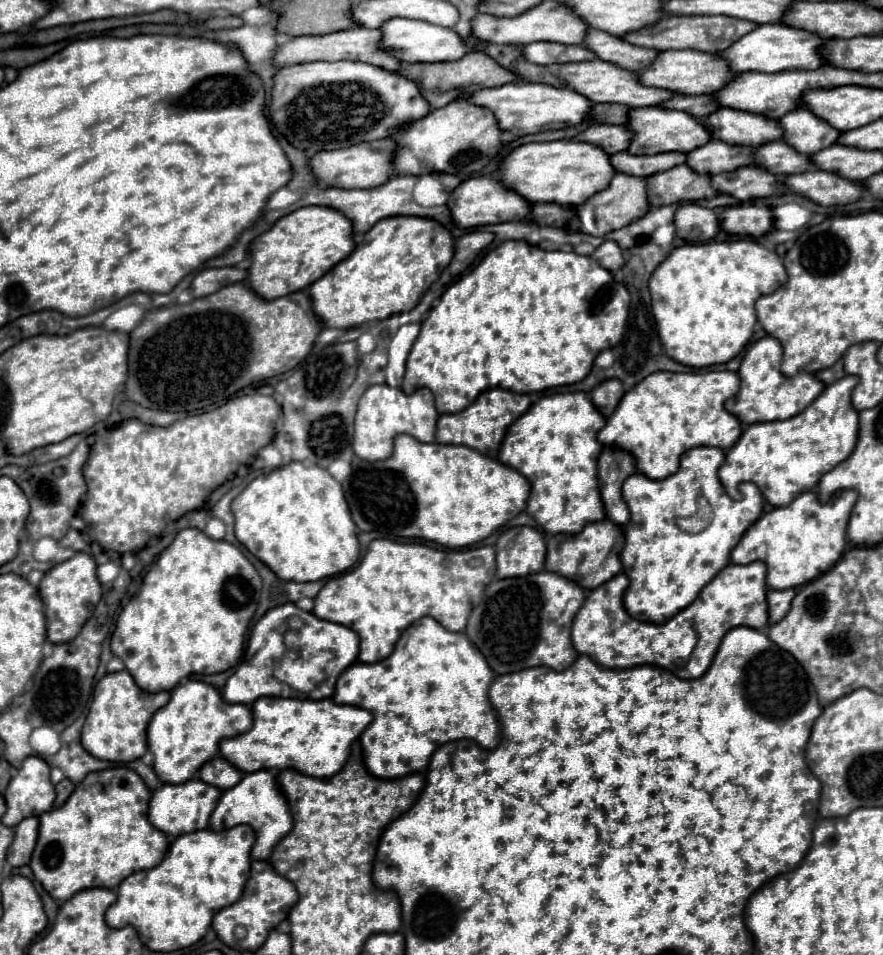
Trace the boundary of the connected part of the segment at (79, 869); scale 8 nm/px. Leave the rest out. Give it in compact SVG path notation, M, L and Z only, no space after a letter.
M126 766L98 770L88 774L72 792L72 796L60 808L40 816L40 836L34 848L30 868L54 900L72 898L78 890L86 888L116 888L124 878L138 870L148 870L158 866L168 850L168 836L160 830L154 830L146 818L150 790L144 780Z

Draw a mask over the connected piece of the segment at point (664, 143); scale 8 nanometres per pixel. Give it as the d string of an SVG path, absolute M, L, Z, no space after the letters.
M658 106L650 108L632 108L626 122L634 130L634 142L630 142L630 154L660 154L660 152L690 152L698 146L704 146L710 140L710 132L700 120L686 112L664 110Z

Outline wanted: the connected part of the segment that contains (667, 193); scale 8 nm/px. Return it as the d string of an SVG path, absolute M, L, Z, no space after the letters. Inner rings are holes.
M686 164L674 166L674 170L664 170L662 174L652 174L650 178L646 178L646 192L652 208L696 202L702 198L716 196L708 176L696 174Z

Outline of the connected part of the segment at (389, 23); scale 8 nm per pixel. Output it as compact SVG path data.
M390 18L378 30L382 32L380 46L390 54L394 54L400 62L446 62L446 60L458 60L468 52L468 48L454 30L434 26L422 20Z

